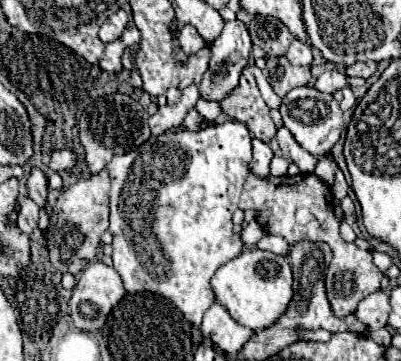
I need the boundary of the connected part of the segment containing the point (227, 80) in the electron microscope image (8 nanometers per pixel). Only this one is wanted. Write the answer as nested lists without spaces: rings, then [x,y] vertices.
[[[236,19],[236,21],[228,21],[226,27],[224,27],[224,31],[222,31],[222,35],[210,45],[208,73],[204,73],[202,81],[198,83],[198,89],[200,89],[200,97],[202,97],[202,99],[222,103],[222,99],[224,99],[228,93],[232,93],[232,89],[238,87],[240,73],[242,73],[242,69],[248,65],[250,47],[252,47],[252,41],[250,41],[250,35],[248,35],[246,25],[240,23],[238,19]]]

